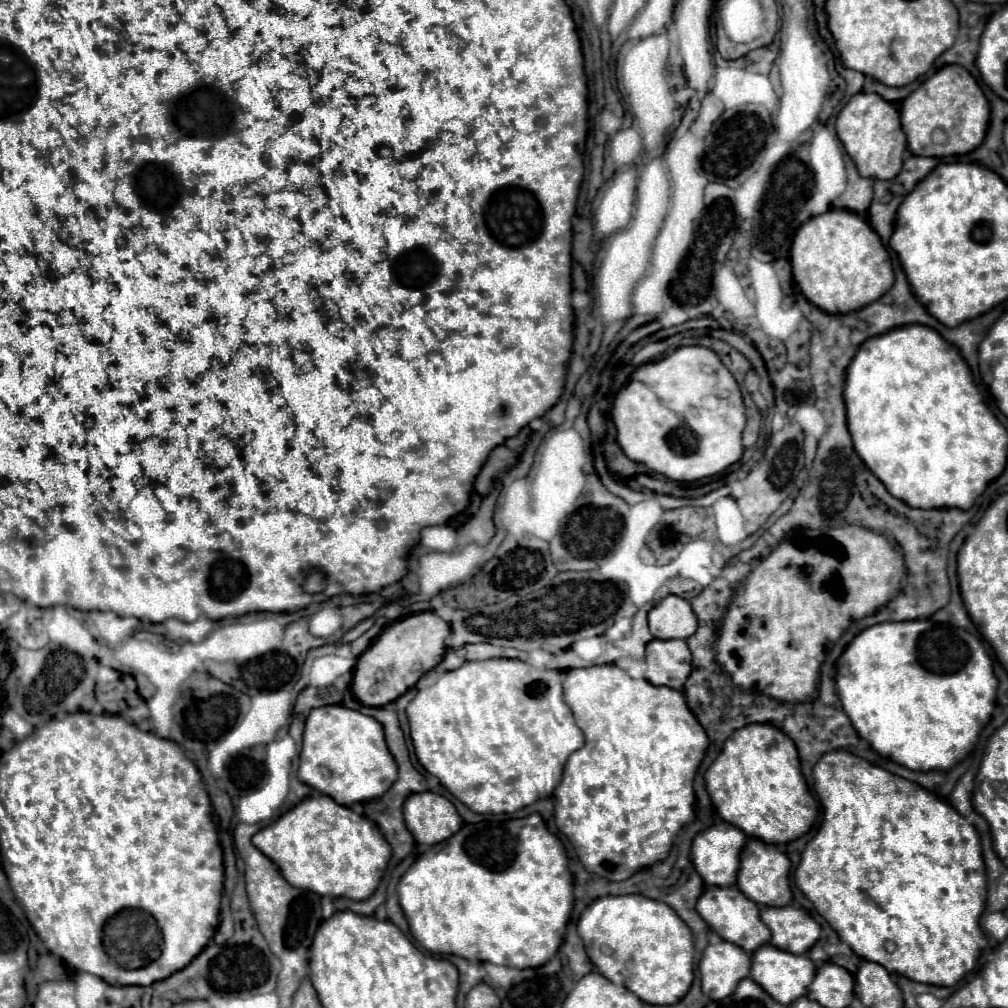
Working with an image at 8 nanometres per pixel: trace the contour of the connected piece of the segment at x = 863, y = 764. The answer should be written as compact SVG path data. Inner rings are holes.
M832 751L820 757L820 761L814 765L814 791L824 809L824 819L814 839L802 851L800 865L794 871L794 881L798 889L814 903L816 911L830 923L830 927L838 933L840 941L846 943L858 957L866 961L874 961L884 969L888 969L890 973L904 975L918 983L928 983L938 987L956 985L968 971L972 971L976 959L980 957L980 951L986 947L986 937L980 929L980 915L984 911L984 901L986 901L986 869L982 861L978 831L950 803L934 797L930 791L922 789L916 783L910 783L880 767L870 765L860 757L850 755L848 751Z

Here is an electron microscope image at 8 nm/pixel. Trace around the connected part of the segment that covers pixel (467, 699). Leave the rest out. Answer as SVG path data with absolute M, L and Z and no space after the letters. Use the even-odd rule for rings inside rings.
M520 659L472 660L464 663L456 671L446 671L446 673L431 671L426 673L416 685L418 695L406 707L406 715L408 715L408 723L410 723L410 737L412 737L412 745L414 745L414 753L418 757L418 763L430 775L438 777L440 785L444 789L448 789L466 807L470 807L470 811L474 811L474 813L514 813L514 811L518 811L526 805L532 805L538 799L550 797L554 793L558 781L562 779L562 769L564 769L568 757L574 751L582 749L582 745L584 745L584 735L576 727L570 707L564 703L562 679L564 679L562 671L550 671L550 669L546 669L537 663L530 664Z

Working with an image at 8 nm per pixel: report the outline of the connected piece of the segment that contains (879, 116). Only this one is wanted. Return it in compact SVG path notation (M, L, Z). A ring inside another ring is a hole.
M856 93L838 113L836 133L862 177L890 181L898 175L902 153L906 151L906 137L900 129L900 113L892 103L880 99L876 93Z

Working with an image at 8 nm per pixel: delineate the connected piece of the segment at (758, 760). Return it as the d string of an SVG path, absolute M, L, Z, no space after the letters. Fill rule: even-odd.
M754 723L734 731L704 779L712 805L726 823L772 845L802 837L818 815L818 802L800 773L796 745L774 725Z

